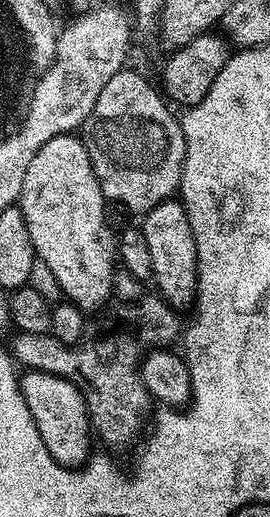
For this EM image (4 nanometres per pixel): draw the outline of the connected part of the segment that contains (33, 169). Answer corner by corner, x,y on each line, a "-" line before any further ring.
77,135
57,136
52,138
52,142
44,142
36,158
28,162
20,207
24,214
24,222
28,226
28,234
32,238
34,255
51,268
52,274
60,282
63,297
87,314
93,313
93,308
101,309
107,303
105,300
111,299
114,291
116,236
106,224
106,204
107,199
102,195
100,182
92,170
88,150

